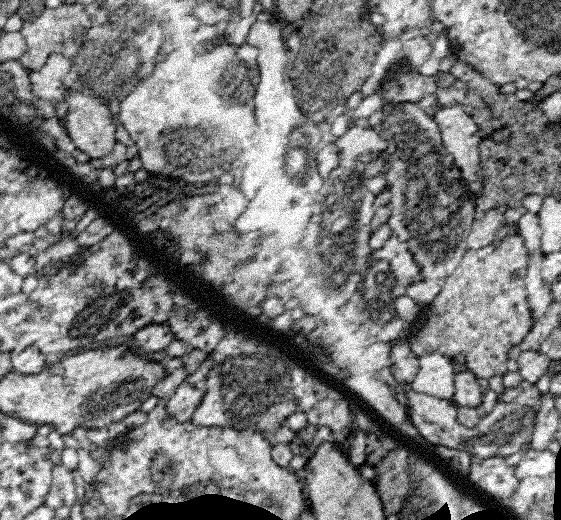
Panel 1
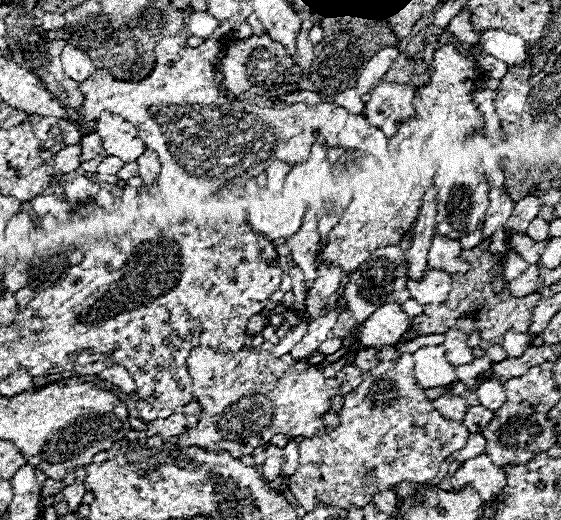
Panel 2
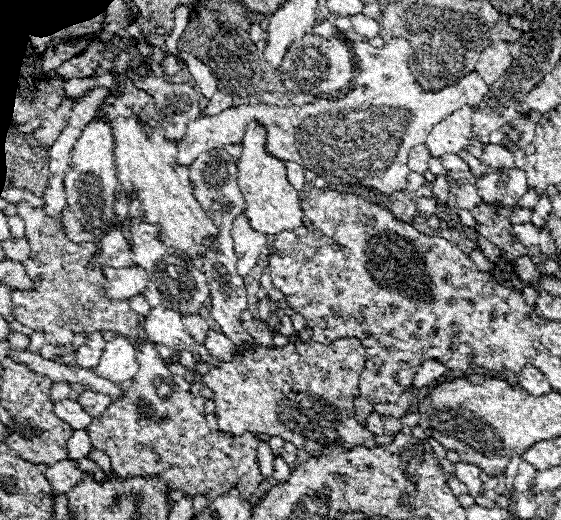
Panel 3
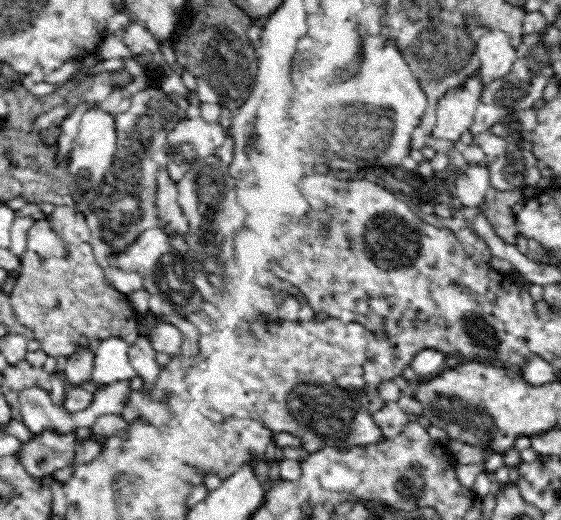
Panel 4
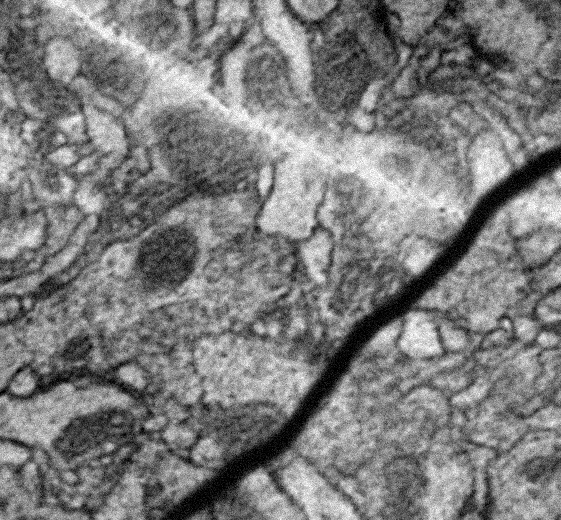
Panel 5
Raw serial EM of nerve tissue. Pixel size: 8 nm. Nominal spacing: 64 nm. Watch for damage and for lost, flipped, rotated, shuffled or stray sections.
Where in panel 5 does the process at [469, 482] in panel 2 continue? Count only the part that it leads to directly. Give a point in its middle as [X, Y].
[479, 459]

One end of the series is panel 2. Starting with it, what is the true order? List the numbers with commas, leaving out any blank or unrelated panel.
2, 3, 5, 4, 1

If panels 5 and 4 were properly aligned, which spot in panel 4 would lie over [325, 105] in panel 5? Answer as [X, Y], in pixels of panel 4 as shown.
[247, 99]

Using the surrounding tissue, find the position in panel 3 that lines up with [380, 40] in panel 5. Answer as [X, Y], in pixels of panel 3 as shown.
[195, 29]

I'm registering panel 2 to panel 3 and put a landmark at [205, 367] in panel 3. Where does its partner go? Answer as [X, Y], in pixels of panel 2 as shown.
[345, 369]

